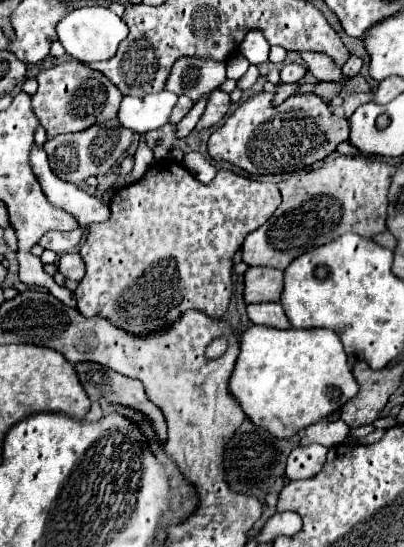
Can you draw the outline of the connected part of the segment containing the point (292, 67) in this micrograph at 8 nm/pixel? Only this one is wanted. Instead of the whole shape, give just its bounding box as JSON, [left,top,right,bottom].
[281,63,307,83]

